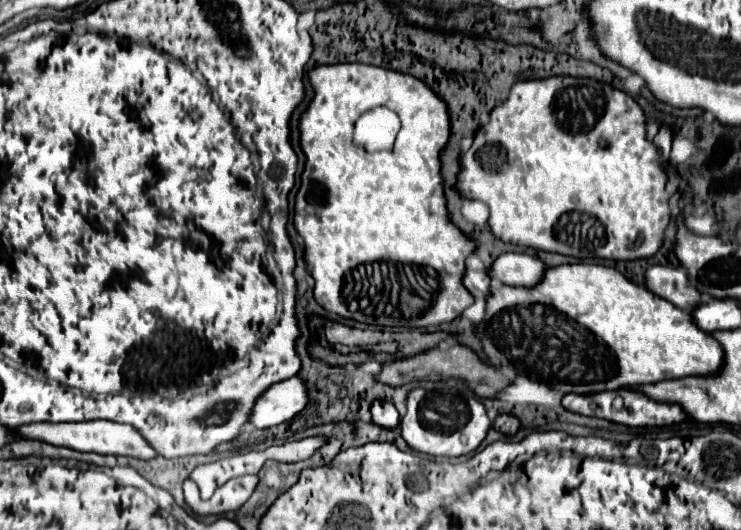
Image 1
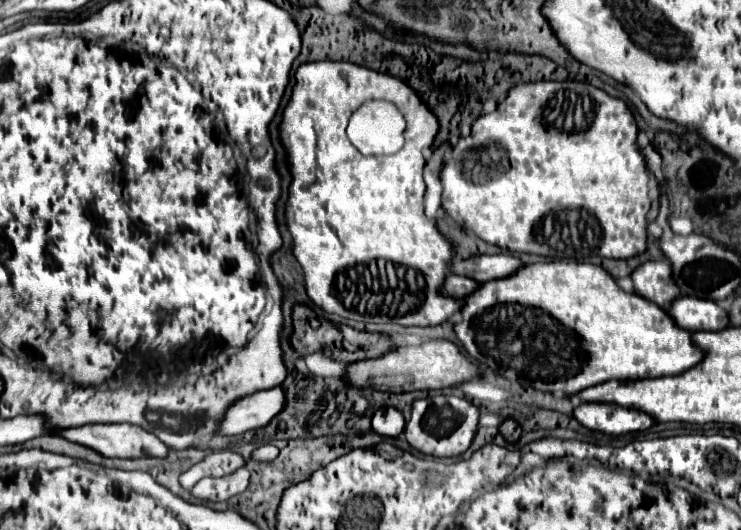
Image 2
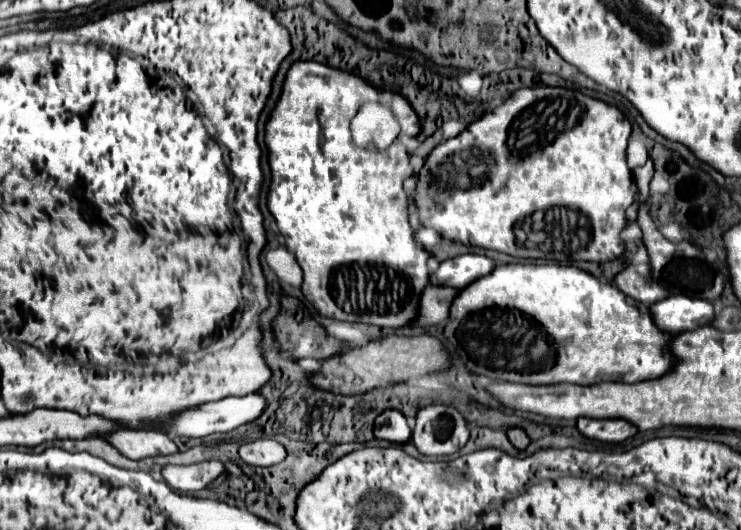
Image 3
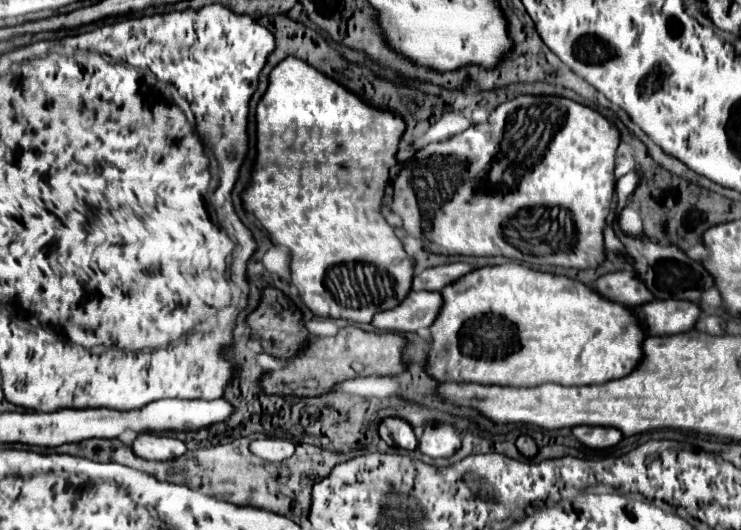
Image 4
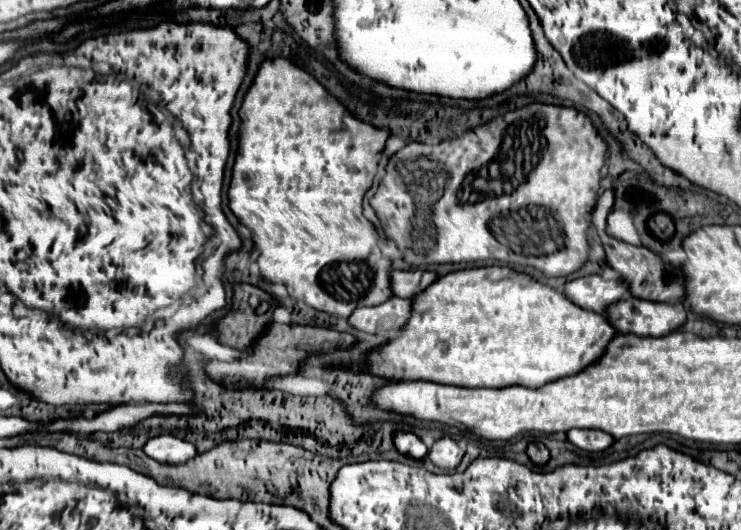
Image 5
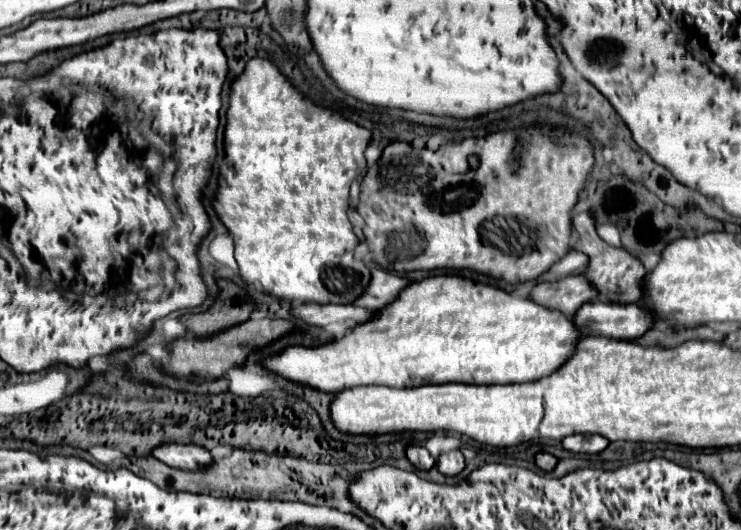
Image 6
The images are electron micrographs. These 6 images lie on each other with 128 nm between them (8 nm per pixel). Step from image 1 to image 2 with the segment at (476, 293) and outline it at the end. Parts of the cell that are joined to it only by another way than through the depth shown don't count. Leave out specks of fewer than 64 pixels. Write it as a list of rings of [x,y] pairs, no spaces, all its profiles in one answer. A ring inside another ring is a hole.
[[[448,274],[446,282],[444,282],[444,292],[448,296],[456,296],[456,298],[464,298],[470,296],[480,284],[476,280],[470,280],[466,276],[458,276],[458,274]]]

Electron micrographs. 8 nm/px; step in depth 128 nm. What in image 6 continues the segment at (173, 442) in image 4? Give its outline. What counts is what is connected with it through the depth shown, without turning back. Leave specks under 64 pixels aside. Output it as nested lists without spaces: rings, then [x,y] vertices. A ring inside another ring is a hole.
[[[160,444],[152,450],[152,456],[180,470],[200,470],[212,462],[210,452],[198,444]]]

